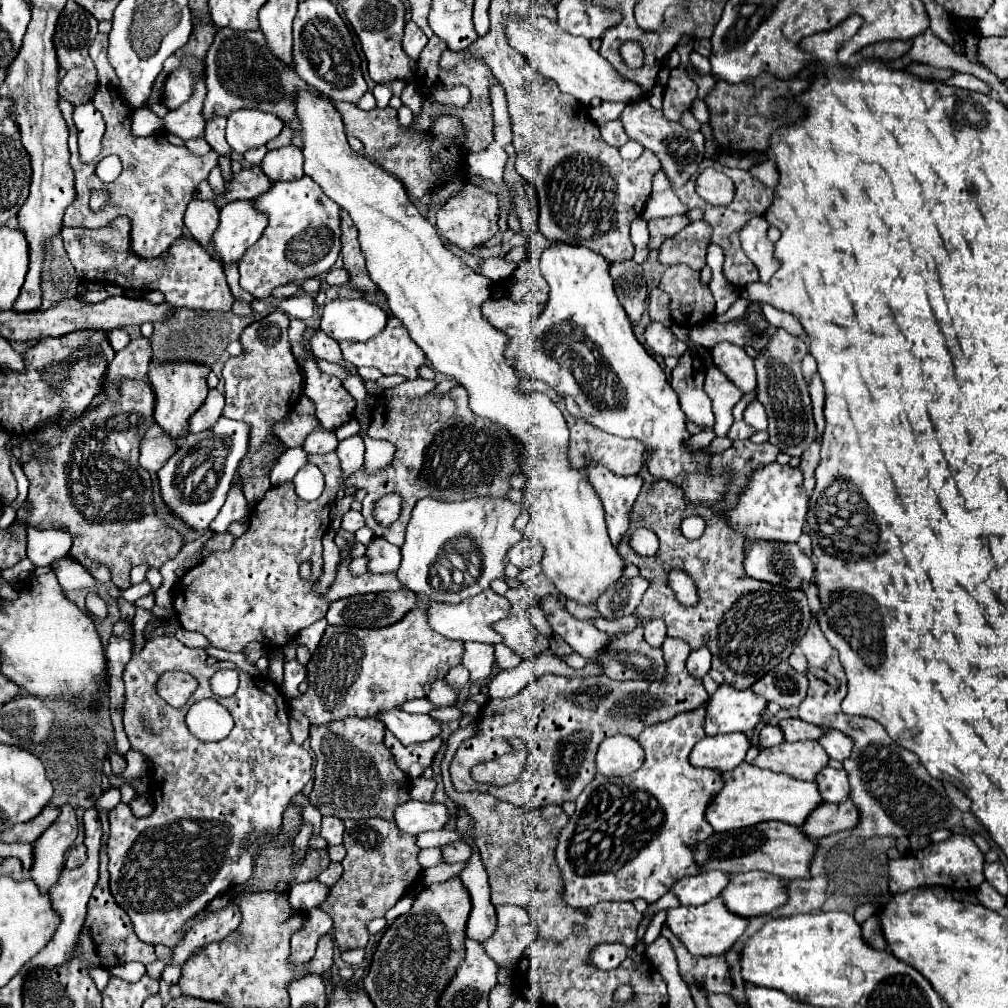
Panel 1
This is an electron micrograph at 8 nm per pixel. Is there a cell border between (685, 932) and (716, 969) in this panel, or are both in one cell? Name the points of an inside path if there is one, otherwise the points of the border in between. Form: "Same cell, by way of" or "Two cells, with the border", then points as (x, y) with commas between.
Two cells, with the border (664, 925), (674, 933), (674, 936), (686, 947), (686, 950), (694, 956), (725, 955)

